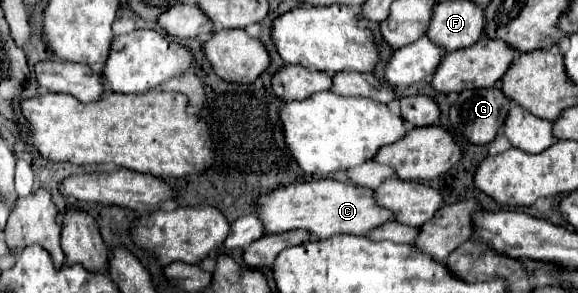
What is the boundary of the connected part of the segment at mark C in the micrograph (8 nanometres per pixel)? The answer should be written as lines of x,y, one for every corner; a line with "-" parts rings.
320,179
312,183
294,183
272,193
266,193
258,201
258,211
262,223
268,233
290,231
290,229
306,229
314,239
326,239
338,233
354,233
366,235
374,227
380,227
388,221
394,221
394,213
390,217
388,209
382,209
376,203
374,189
358,187
334,179

